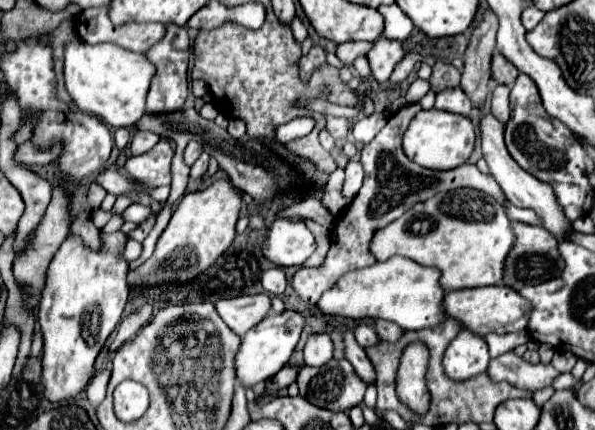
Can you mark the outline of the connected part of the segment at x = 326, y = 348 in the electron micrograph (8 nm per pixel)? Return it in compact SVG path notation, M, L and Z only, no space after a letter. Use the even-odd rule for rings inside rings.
M314 333L308 337L304 347L304 365L322 367L326 361L332 359L332 355L334 355L334 347L328 333Z

